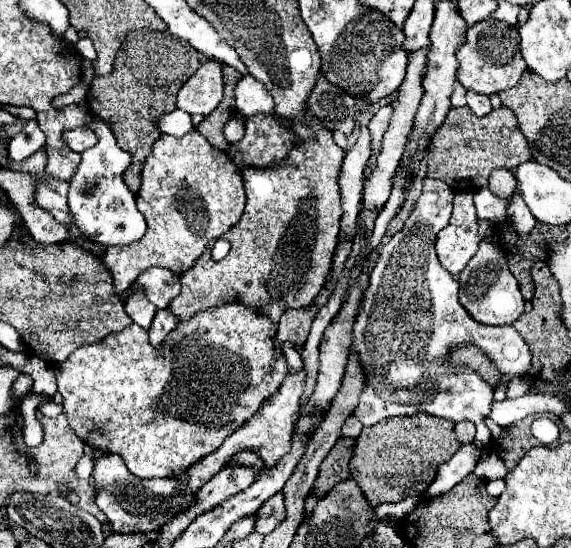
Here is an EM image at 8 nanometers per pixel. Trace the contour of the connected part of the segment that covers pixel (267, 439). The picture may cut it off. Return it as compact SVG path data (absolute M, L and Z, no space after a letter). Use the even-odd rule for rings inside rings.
M288 371L288 377L286 381L280 385L280 389L272 395L272 399L260 407L260 411L248 421L244 423L238 431L234 431L220 447L218 451L206 455L206 459L200 459L198 463L194 463L194 467L190 467L182 479L186 479L186 489L190 491L198 491L204 483L208 483L218 471L222 471L222 467L228 465L228 461L240 453L240 451L256 451L264 465L274 469L276 463L290 451L290 445L292 445L292 433L294 433L294 427L296 427L296 413L300 409L300 395L304 391L304 381L306 381L306 371Z

